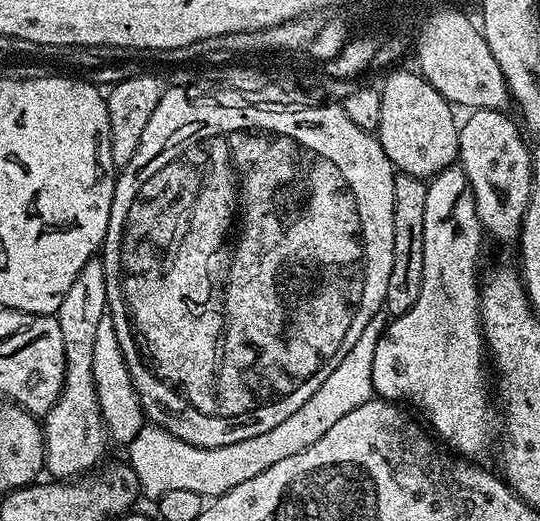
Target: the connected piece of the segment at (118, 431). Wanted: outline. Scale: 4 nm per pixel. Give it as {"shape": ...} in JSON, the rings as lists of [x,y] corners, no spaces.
{"shape":[[[108,313],[102,316],[101,321],[99,321],[97,325],[97,333],[94,338],[92,367],[100,413],[103,416],[104,427],[108,431],[109,439],[113,443],[120,442],[120,445],[126,446],[140,433],[146,420],[144,420],[142,414],[143,403],[141,397],[133,386],[129,368],[125,364],[125,359],[122,358],[117,334],[114,333],[113,318]]]}

